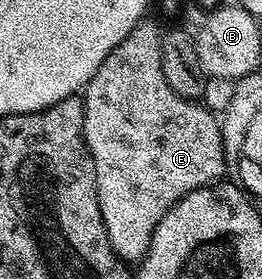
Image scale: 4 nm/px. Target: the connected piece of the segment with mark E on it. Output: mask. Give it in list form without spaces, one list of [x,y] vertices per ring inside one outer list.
[[[143,19],[126,38],[100,63],[96,75],[86,84],[82,137],[90,154],[96,175],[100,215],[116,255],[127,263],[141,262],[145,257],[154,229],[160,219],[178,200],[205,185],[212,185],[227,176],[226,152],[222,142],[219,118],[205,105],[189,97],[176,95],[168,87],[162,70],[162,33]]]

